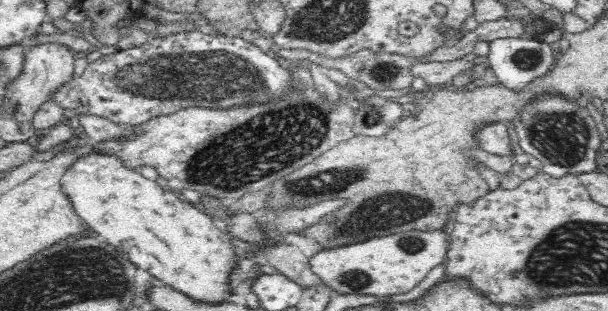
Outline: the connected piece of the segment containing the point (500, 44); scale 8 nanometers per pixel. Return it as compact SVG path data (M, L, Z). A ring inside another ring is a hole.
M508 37L497 38L489 42L489 45L489 65L494 70L499 84L504 85L512 92L524 92L534 80L544 78L546 74L550 74L550 70L554 68L557 60L557 53L544 41L525 39L524 37Z

